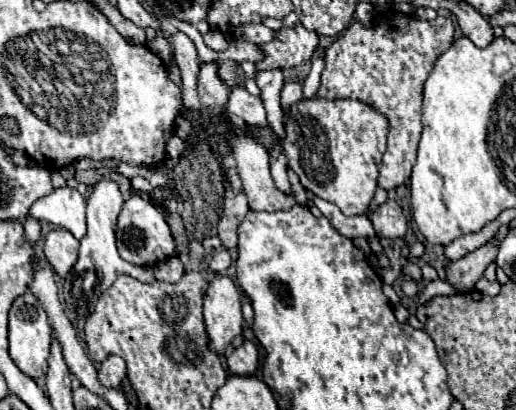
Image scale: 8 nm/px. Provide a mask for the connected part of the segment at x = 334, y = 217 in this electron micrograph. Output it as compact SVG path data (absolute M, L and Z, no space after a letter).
M314 197L312 201L318 205L320 213L322 213L344 237L350 237L350 239L354 239L354 237L364 237L364 239L368 239L368 237L376 235L374 229L372 229L370 219L368 219L366 215L346 217L344 213L340 213L340 209L338 209L336 205L332 205L332 203L328 203L328 201L322 201L322 199L318 199L318 197Z

